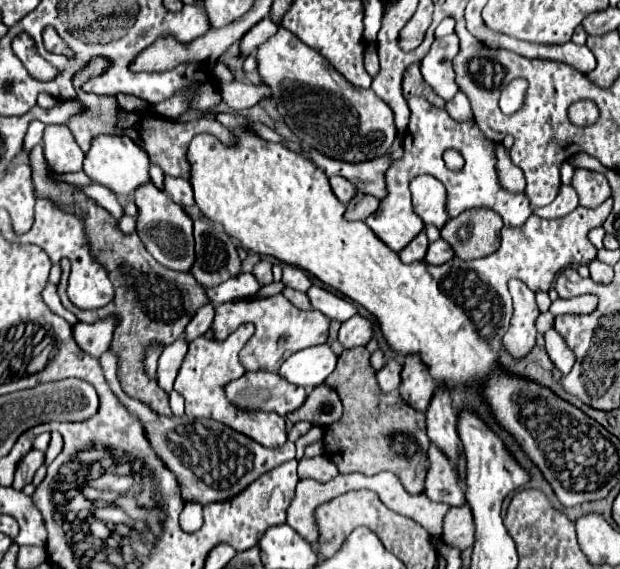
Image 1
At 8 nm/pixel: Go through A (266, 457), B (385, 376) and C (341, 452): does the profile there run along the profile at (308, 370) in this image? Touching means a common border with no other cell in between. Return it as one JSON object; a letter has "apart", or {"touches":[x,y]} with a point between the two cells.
{"A":"apart","B":"apart","C":{"touches":[332,371]}}

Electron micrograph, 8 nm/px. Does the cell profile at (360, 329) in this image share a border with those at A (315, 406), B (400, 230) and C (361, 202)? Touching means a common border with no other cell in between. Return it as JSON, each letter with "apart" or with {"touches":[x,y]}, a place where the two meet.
{"A":"apart","B":"apart","C":"apart"}

